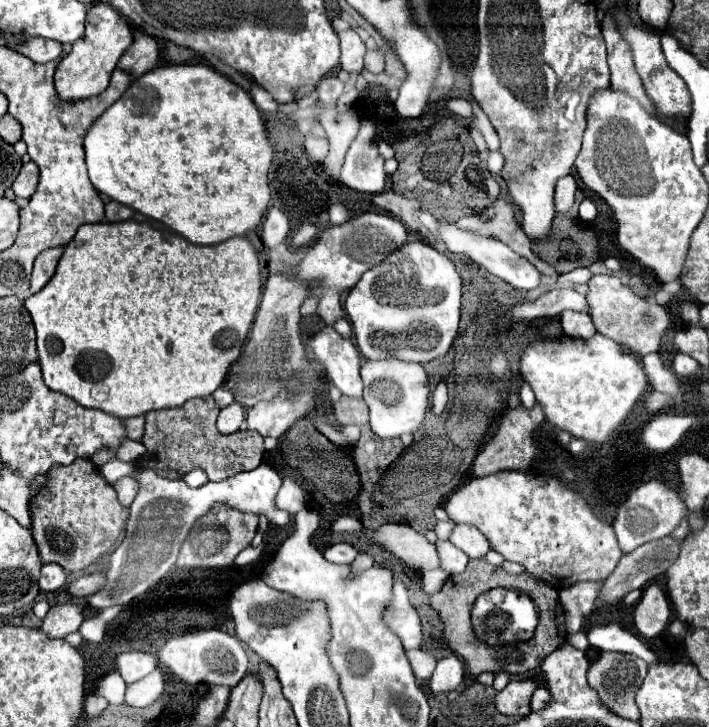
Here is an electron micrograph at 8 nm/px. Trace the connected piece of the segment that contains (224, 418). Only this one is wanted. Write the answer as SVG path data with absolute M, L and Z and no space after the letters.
M238 402L220 410L218 420L216 420L216 428L220 434L238 432L242 426L244 426L244 408Z

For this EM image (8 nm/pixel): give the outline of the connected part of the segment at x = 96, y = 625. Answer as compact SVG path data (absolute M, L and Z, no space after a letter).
M94 614L94 616L90 616L82 622L78 632L84 638L84 642L98 644L104 638L104 632L106 632L106 620L102 618L102 614Z

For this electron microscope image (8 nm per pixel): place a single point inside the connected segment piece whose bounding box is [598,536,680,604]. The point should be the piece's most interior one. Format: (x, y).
(635, 570)

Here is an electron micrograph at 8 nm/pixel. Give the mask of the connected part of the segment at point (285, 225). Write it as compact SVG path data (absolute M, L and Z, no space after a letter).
M270 208L266 218L264 218L264 224L262 224L262 232L260 232L260 238L264 242L266 248L276 248L278 244L282 244L286 240L290 232L290 222L286 218L286 214L278 208Z

